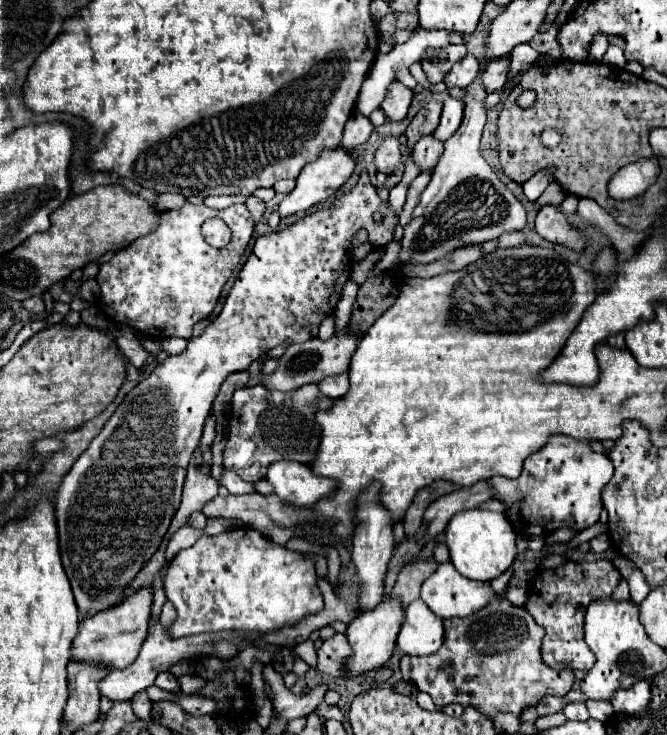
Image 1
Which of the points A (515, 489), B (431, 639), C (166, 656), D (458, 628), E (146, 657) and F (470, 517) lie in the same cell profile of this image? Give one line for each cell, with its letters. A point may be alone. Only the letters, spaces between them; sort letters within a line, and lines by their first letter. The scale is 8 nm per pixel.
A
B
C E
D
F

